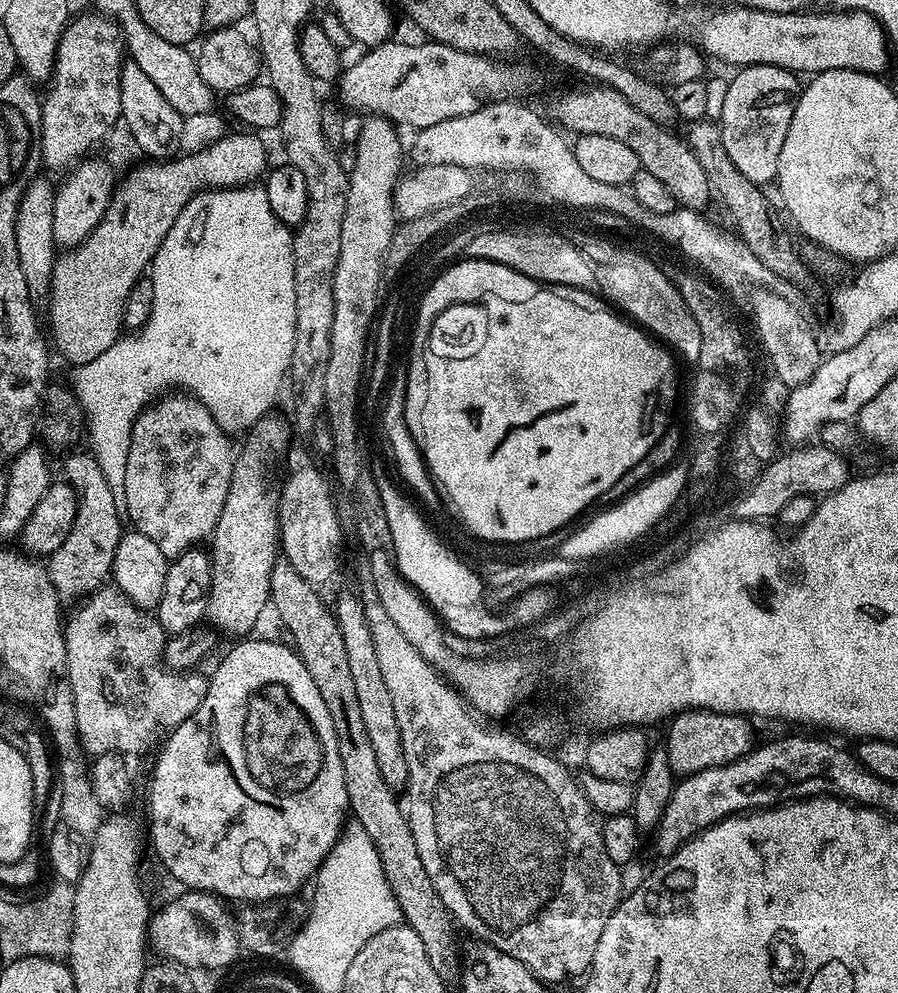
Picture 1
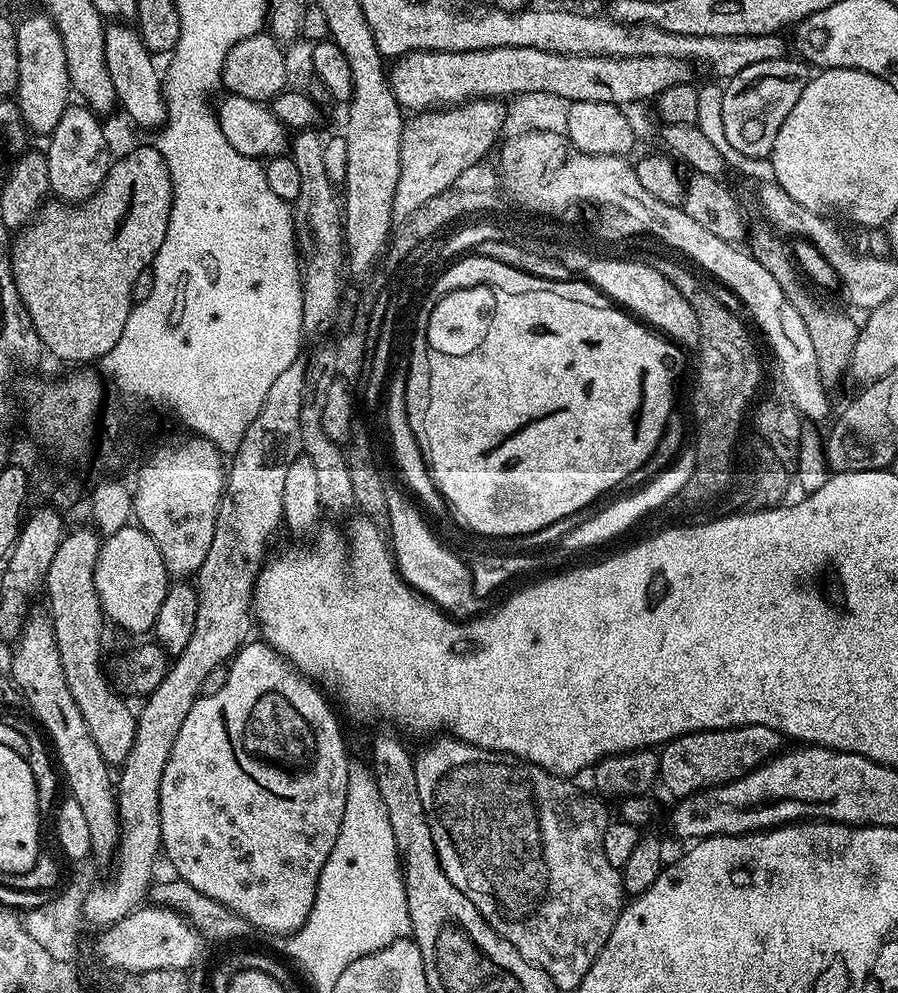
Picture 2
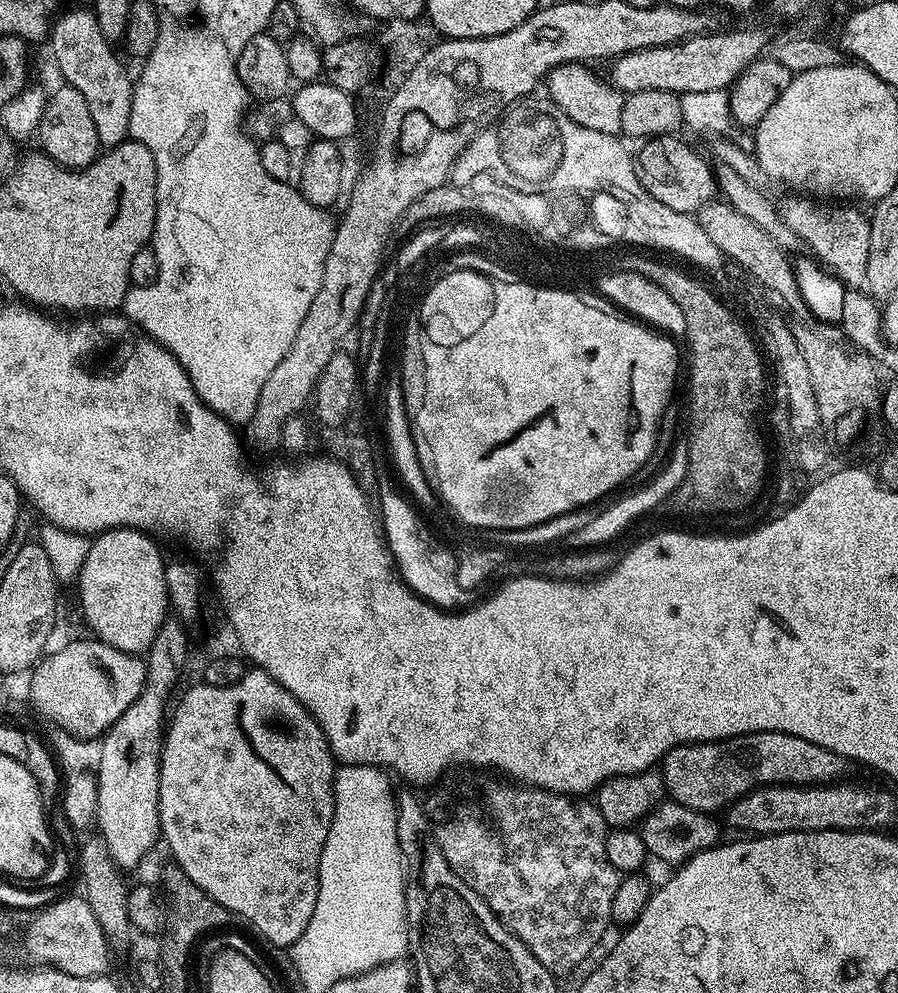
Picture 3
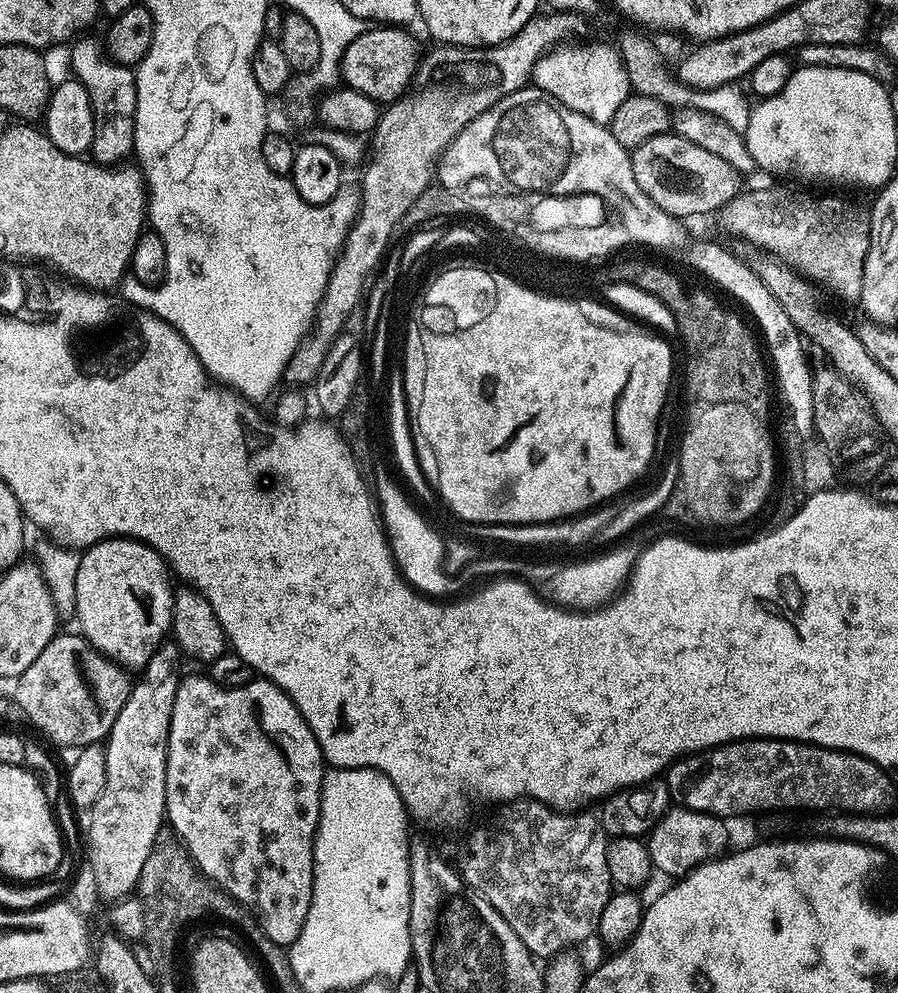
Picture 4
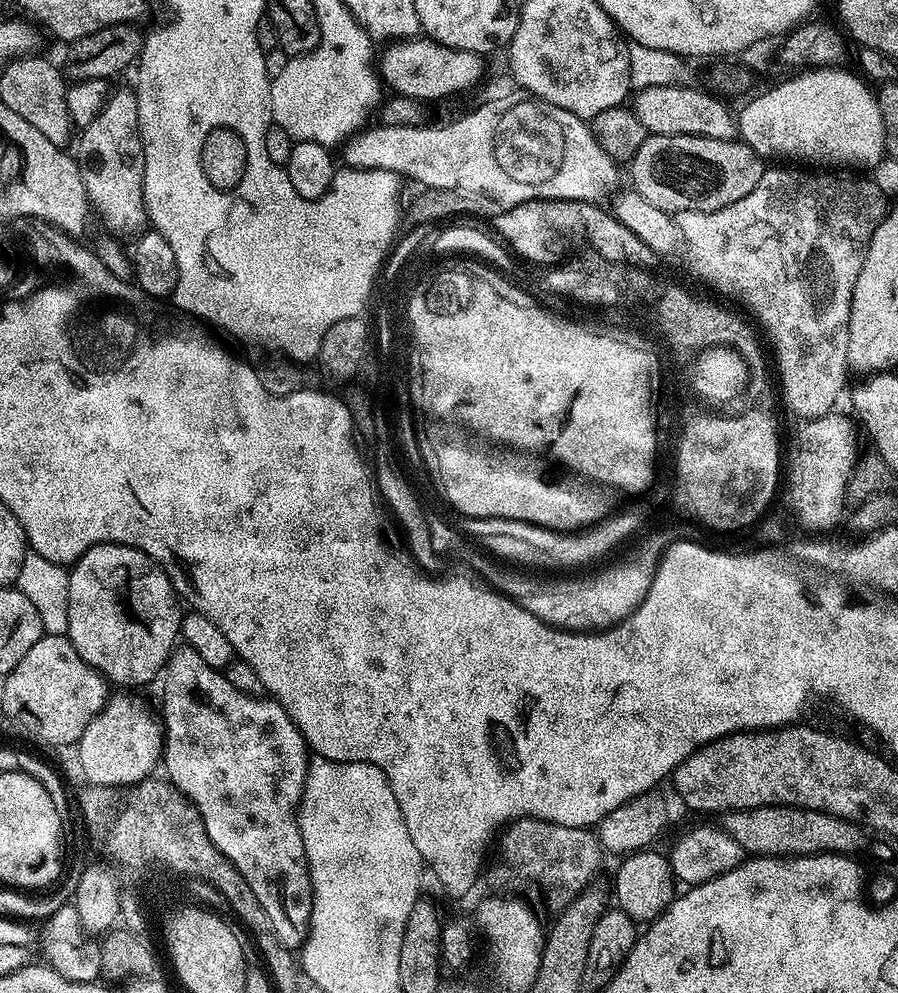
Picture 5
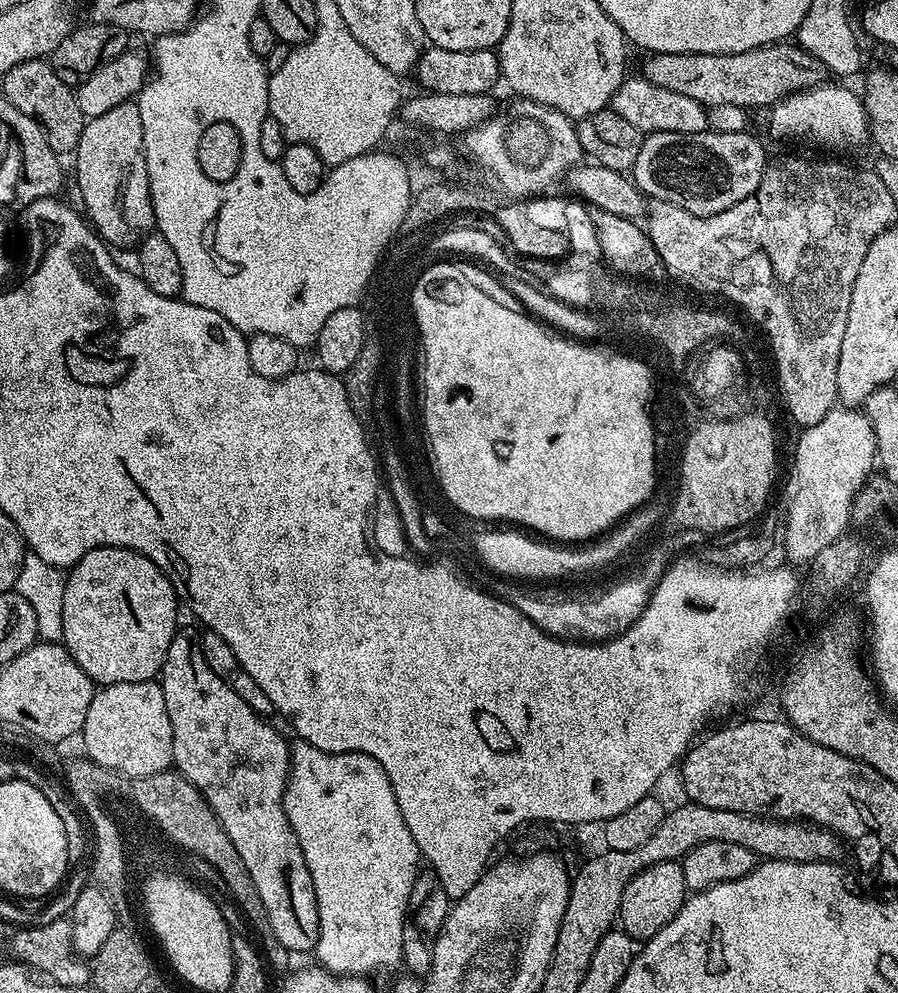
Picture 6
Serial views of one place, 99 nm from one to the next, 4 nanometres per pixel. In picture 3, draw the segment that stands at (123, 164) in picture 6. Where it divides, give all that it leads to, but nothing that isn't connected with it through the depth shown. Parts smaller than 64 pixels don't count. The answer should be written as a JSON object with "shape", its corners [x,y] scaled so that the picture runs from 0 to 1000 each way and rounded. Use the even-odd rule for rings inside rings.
{"shape":[[[94,8],[68,11],[59,19],[56,33],[58,56],[62,59],[63,70],[76,80],[72,82],[85,89],[91,99],[96,99],[111,144],[117,150],[124,151],[131,148],[137,141],[144,140],[149,81],[148,78],[143,78],[141,70],[125,53],[126,45],[109,27],[106,12]]]}

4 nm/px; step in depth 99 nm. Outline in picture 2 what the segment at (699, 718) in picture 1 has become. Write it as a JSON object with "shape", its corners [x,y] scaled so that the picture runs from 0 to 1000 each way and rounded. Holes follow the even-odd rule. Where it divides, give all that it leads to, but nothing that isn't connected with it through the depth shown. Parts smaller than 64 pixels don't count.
{"shape":[[[832,729],[831,731],[822,731],[821,733],[801,733],[800,735],[791,735],[790,737],[765,737],[763,741],[756,741],[749,745],[744,746],[743,749],[738,750],[734,754],[735,759],[735,783],[734,789],[736,791],[741,790],[746,797],[749,798],[749,803],[761,804],[773,800],[774,798],[780,798],[784,794],[794,794],[801,790],[811,790],[814,785],[821,785],[831,780],[832,777],[839,777],[841,773],[846,772],[847,769],[854,767],[854,765],[860,764],[861,761],[865,760],[870,756],[871,750],[869,750],[869,745],[871,746],[870,738],[863,737],[857,731],[840,731],[839,729]]]}

